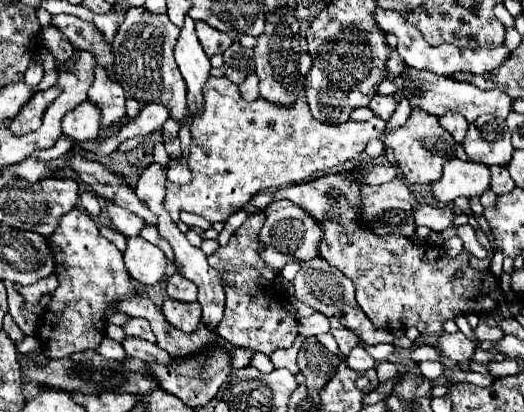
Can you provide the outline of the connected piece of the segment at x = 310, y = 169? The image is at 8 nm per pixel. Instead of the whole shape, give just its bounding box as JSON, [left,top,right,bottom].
[165,77,385,223]

